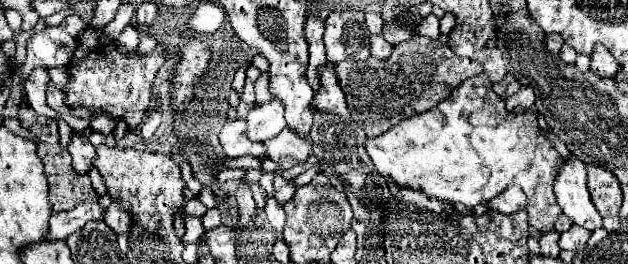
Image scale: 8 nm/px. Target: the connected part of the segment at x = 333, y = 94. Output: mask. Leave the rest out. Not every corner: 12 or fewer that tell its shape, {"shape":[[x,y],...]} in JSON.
{"shape":[[332,67],[320,69],[320,89],[312,107],[350,117]]}

